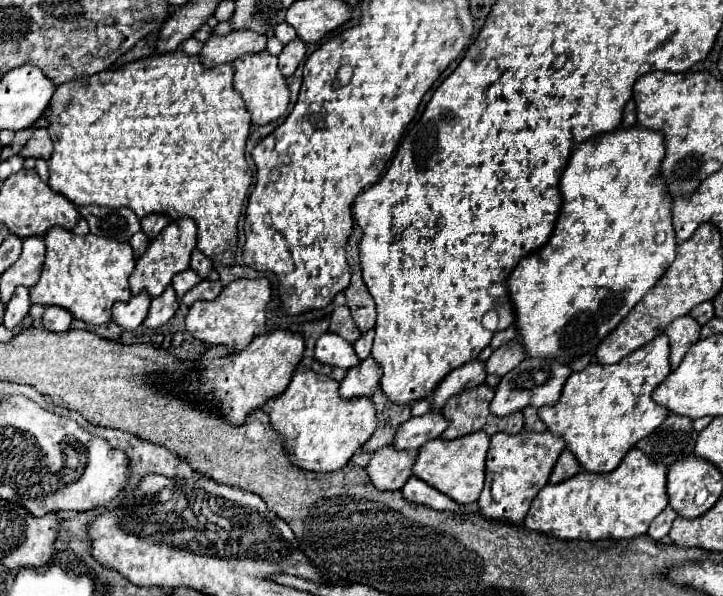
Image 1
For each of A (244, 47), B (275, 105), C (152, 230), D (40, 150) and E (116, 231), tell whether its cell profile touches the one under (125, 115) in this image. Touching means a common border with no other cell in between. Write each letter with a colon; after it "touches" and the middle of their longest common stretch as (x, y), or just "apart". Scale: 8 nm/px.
A: touches (212, 66)
B: touches (241, 96)
C: touches (157, 213)
D: touches (52, 143)
E: touches (113, 207)

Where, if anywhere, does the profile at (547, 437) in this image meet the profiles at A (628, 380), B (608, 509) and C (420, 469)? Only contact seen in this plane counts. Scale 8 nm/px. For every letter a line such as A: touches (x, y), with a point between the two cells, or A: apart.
A: touches (558, 435)
B: touches (532, 500)
C: touches (486, 454)

